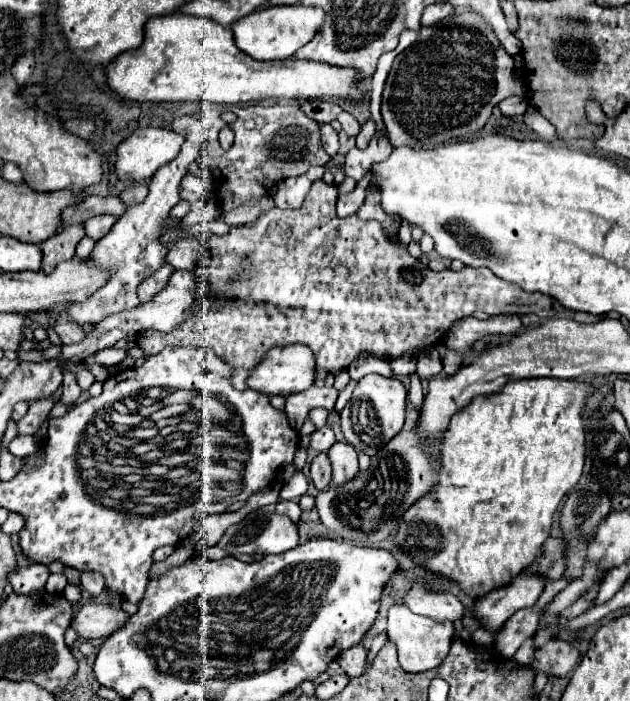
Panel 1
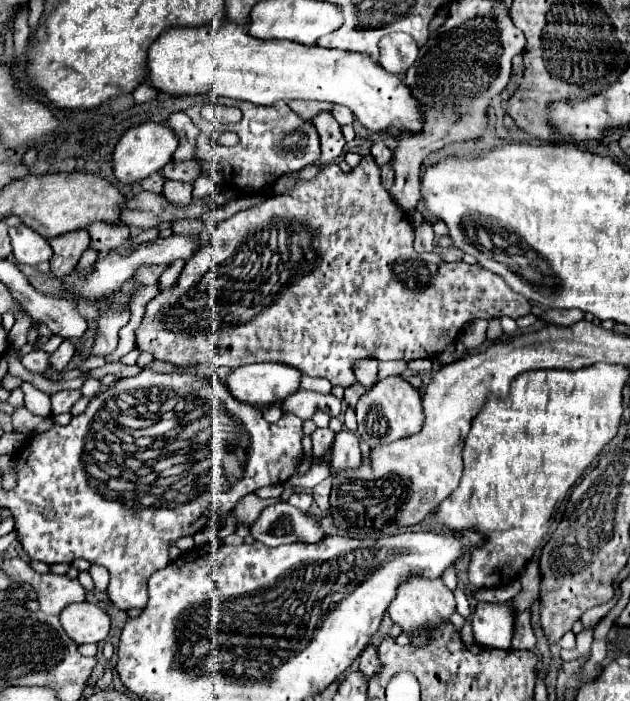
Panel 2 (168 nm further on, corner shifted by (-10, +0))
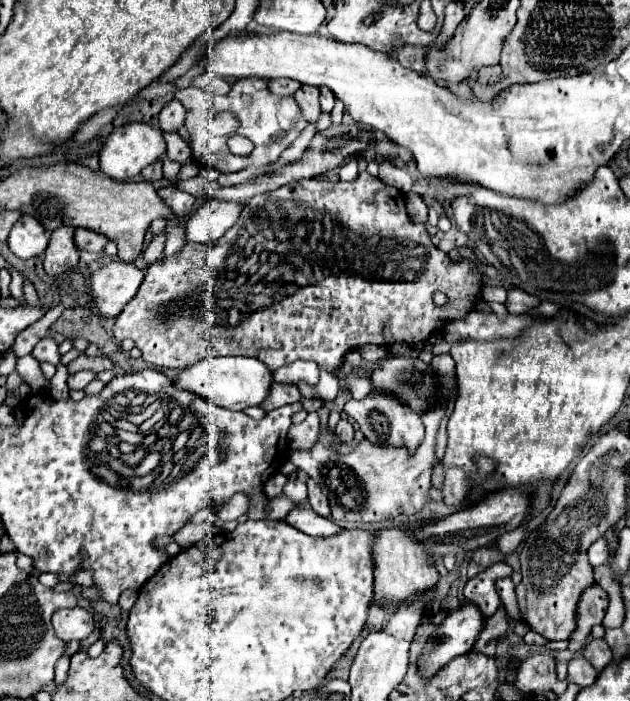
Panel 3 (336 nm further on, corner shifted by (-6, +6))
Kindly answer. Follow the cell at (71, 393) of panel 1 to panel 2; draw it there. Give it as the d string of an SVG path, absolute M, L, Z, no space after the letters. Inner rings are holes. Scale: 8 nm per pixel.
M118 290L112 296L112 310L102 310L98 318L98 332L96 332L96 342L92 348L92 354L108 356L116 350L118 346L118 330L128 324L130 320L130 292Z

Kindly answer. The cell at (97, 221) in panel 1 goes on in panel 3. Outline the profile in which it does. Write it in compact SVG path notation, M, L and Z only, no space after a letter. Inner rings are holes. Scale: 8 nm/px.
M78 228L74 234L74 242L80 250L88 250L88 252L102 252L104 246L108 244L106 236L98 232L90 232L88 228Z

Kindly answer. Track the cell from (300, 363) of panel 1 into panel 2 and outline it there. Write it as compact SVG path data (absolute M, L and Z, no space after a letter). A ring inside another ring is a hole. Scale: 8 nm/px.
M266 362L238 366L226 378L216 378L216 382L224 382L238 402L264 408L280 404L286 396L294 394L300 388L300 376L302 374L298 374L298 370Z

